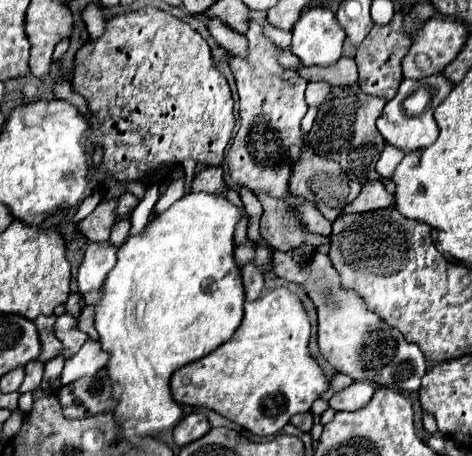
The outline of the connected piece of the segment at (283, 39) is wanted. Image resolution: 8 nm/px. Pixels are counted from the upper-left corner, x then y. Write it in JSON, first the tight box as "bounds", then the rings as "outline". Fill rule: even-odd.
{"bounds":[263,24,291,48],"outline":[[[265,24],[263,28],[265,28],[265,34],[269,36],[269,40],[273,40],[277,46],[287,48],[287,46],[291,44],[291,32],[285,32],[285,30],[275,28],[275,26],[271,26],[271,24]]]}

